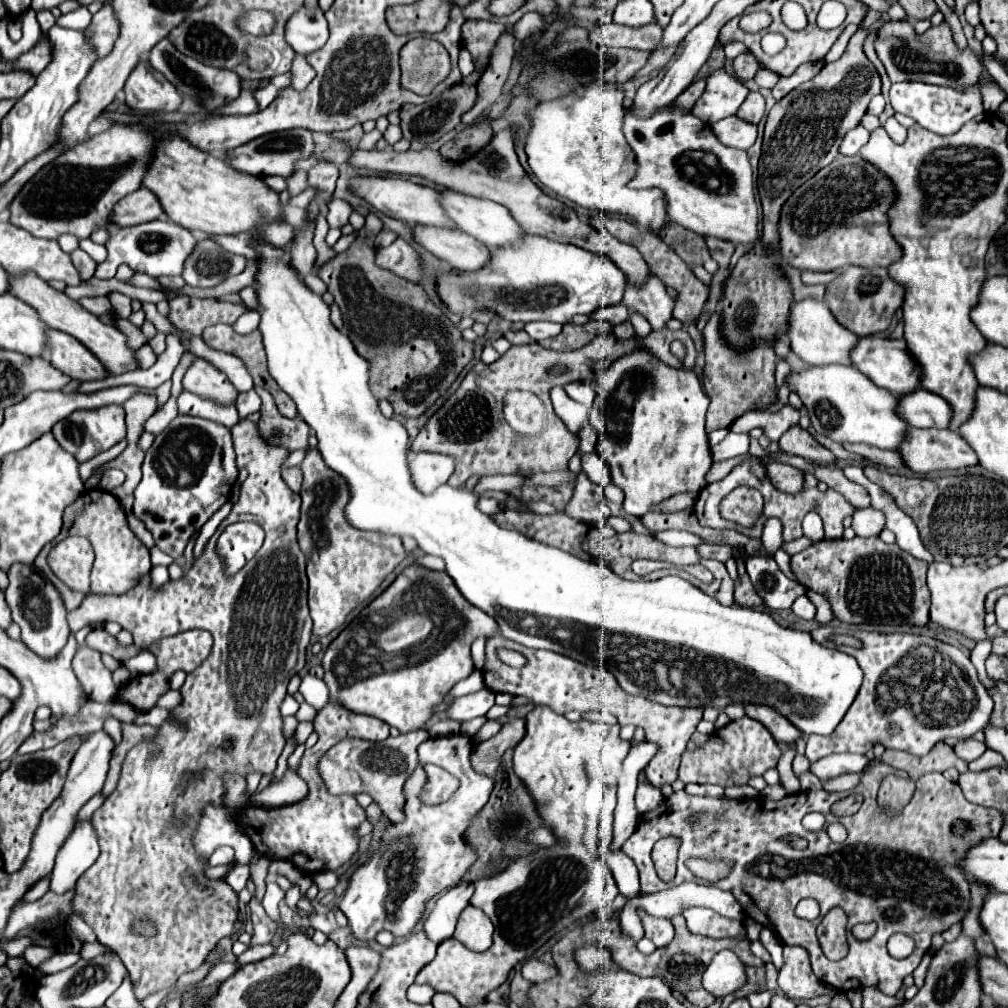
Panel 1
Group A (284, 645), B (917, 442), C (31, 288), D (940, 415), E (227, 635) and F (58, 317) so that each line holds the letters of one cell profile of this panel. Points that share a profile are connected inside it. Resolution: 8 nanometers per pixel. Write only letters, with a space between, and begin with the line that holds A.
A E
B
C F
D

